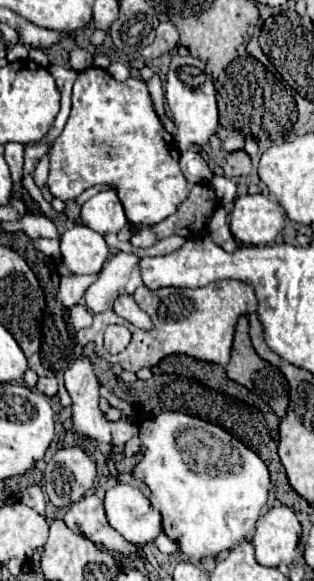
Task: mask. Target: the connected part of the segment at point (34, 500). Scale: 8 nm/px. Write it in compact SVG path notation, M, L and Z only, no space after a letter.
M32 484L28 486L24 492L22 492L22 502L30 508L34 508L36 512L44 512L46 508L46 502L44 502L44 494L42 494L42 488L38 484Z

